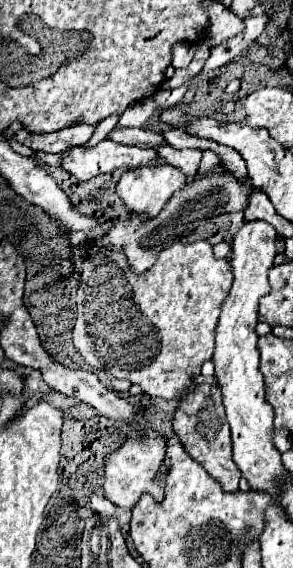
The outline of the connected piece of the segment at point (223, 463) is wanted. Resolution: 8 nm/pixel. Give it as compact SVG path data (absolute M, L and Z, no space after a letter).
M197 385L185 393L185 397L177 403L173 417L173 431L177 433L185 451L209 471L209 475L221 483L221 487L229 493L239 491L241 471L231 459L231 433L229 423L225 419L223 403L221 403L221 387L215 385Z

